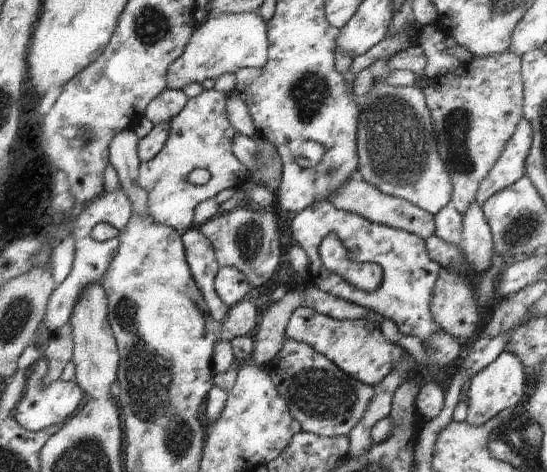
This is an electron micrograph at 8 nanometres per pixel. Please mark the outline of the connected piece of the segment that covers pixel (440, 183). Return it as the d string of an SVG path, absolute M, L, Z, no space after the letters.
M386 53L368 68L374 82L359 106L357 177L384 194L406 199L435 215L451 202L454 186L436 150L432 116L422 89L413 85L392 88L384 84L384 78L394 72L388 68L390 56Z

